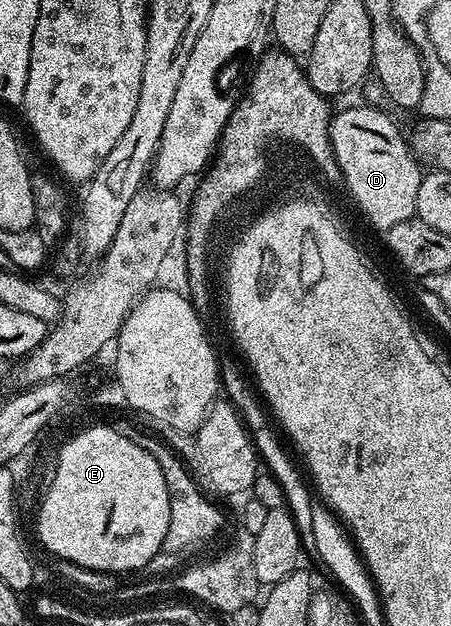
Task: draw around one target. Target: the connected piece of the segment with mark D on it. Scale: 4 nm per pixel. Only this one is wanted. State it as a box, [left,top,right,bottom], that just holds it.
[330,106,422,232]

